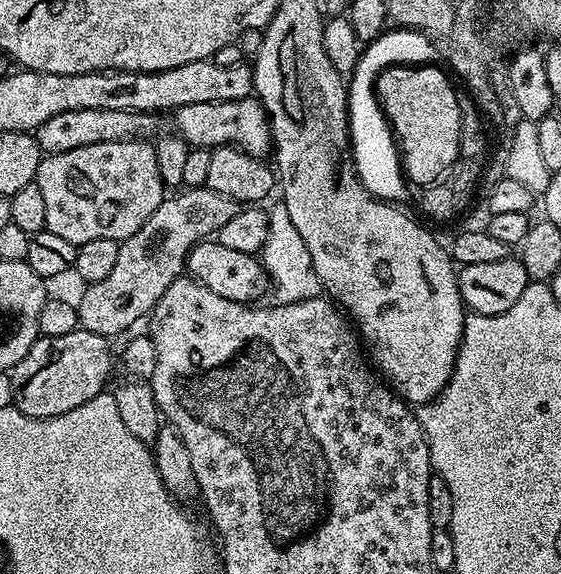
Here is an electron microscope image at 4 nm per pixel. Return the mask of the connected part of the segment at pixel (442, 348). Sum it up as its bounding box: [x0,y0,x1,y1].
[274,138,466,408]

